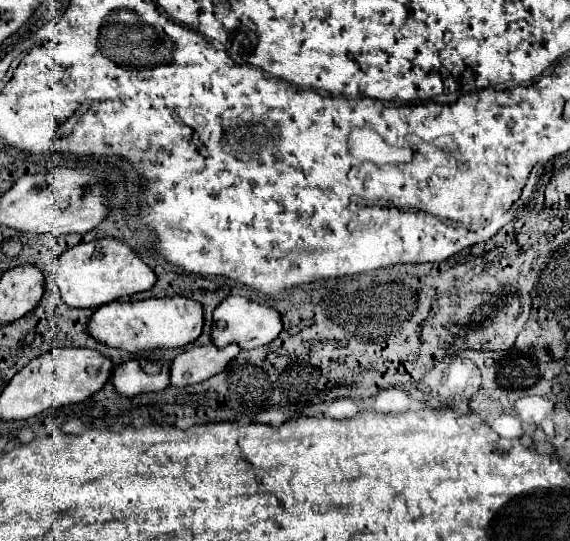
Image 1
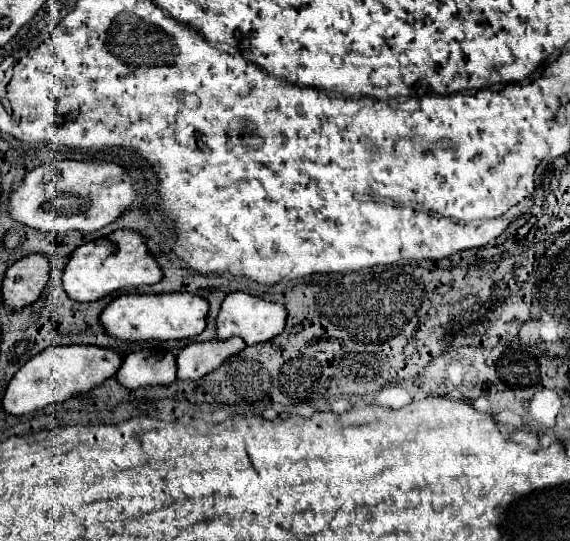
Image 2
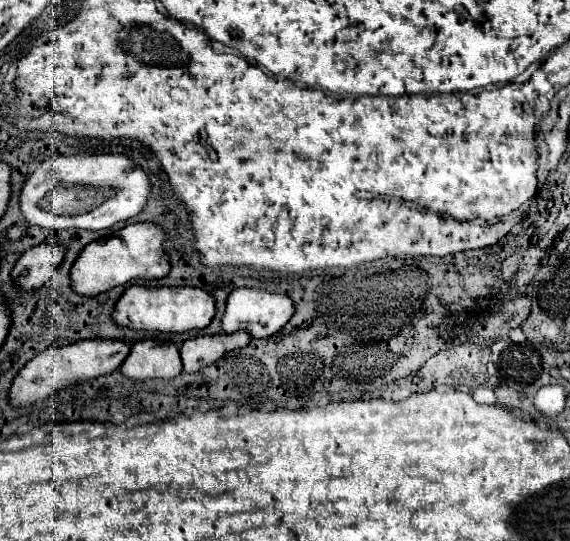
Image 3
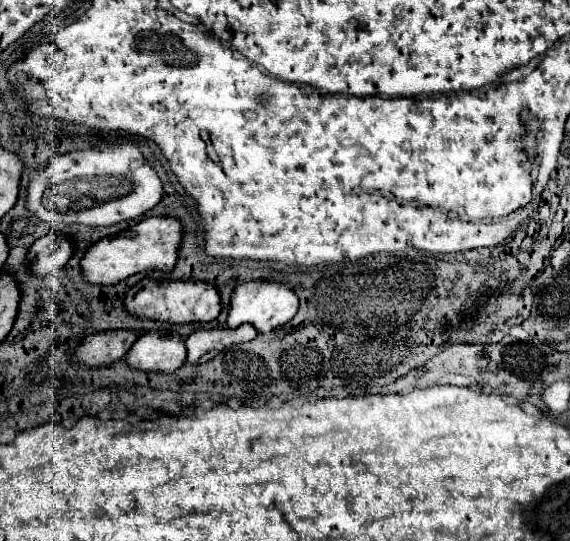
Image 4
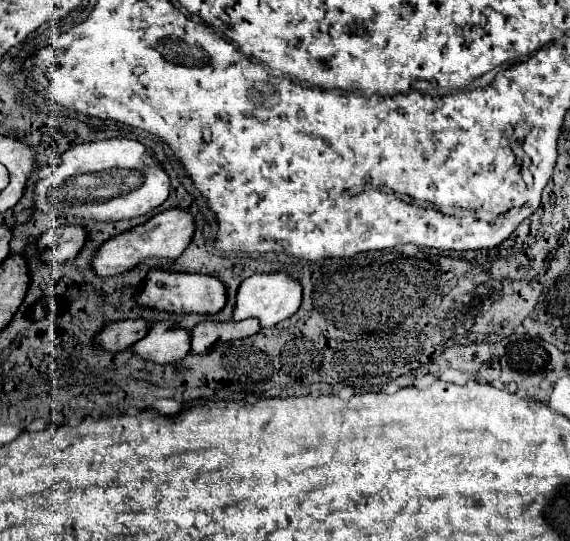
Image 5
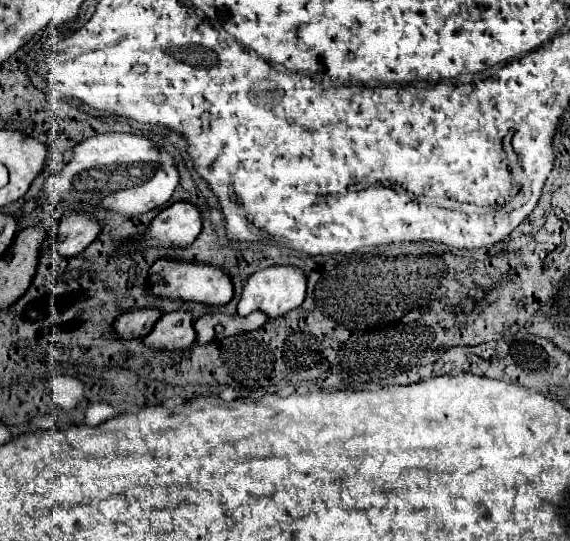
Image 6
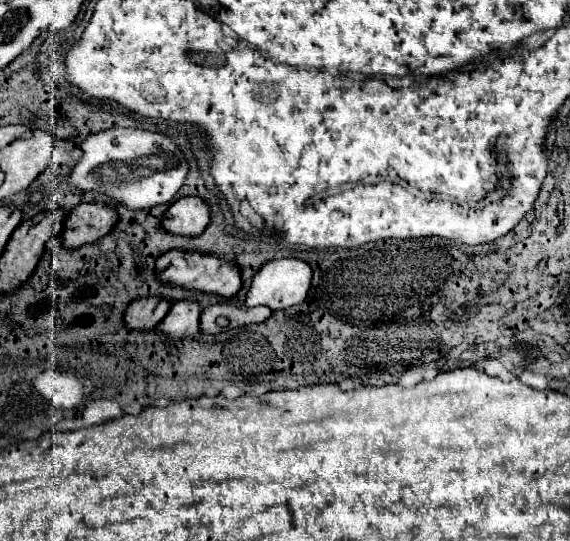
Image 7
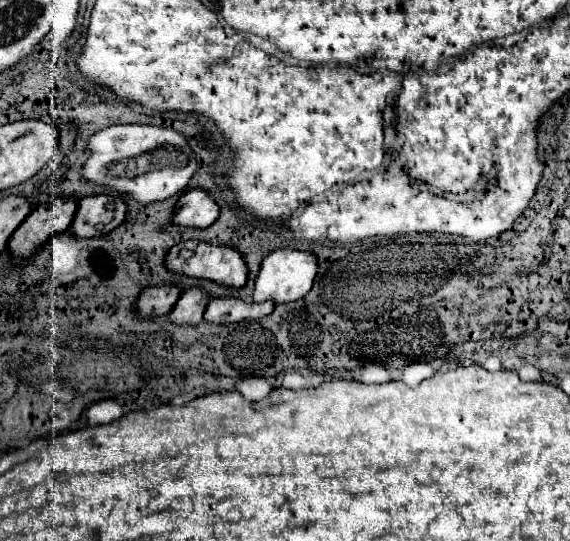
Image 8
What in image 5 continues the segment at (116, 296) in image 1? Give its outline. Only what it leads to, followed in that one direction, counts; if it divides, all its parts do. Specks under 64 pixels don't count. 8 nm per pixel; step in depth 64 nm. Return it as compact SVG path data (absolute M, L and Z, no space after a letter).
M166 210L166 212L160 212L160 214L152 216L144 224L134 226L128 232L122 232L118 236L108 238L96 250L90 266L92 266L96 276L106 278L106 276L124 274L124 272L132 270L134 266L138 266L140 262L144 262L146 258L176 260L186 250L186 246L190 244L192 234L194 234L194 222L192 222L192 216L188 212L184 212L184 210Z

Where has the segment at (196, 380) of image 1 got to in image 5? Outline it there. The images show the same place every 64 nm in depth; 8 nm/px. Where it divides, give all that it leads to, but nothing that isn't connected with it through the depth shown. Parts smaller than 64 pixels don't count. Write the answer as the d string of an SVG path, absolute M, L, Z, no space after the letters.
M206 320L196 324L192 330L192 342L190 342L190 352L192 354L204 354L208 352L216 342L230 342L230 340L240 340L254 336L260 330L258 320L244 320L244 322L214 322Z

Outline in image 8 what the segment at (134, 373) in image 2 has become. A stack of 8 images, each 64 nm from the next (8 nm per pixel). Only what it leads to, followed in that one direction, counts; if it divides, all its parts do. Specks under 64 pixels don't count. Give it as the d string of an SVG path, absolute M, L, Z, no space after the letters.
M190 288L178 298L172 312L168 314L168 320L172 320L176 326L198 326L202 322L206 304L208 294L202 288Z

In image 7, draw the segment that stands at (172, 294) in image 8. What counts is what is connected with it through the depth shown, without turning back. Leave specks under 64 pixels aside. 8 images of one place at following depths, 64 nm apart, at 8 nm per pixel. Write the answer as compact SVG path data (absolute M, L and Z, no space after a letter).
M142 298L132 302L124 312L124 324L128 328L136 330L152 330L160 324L160 320L170 310L168 302L162 302L160 298Z

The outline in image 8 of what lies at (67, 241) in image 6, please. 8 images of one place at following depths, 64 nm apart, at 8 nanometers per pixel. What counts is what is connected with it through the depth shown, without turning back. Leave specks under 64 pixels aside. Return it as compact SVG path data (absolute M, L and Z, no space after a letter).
M90 196L78 202L74 222L68 232L76 238L94 238L110 234L126 218L126 204L118 204L112 196Z

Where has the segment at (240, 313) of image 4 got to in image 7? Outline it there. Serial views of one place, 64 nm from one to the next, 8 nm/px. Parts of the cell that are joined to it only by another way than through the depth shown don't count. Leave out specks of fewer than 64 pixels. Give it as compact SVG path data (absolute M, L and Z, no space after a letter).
M280 258L280 260L272 260L268 264L264 264L252 278L252 284L246 292L246 300L244 306L252 308L252 306L268 306L272 312L276 310L284 310L296 304L302 304L308 288L310 288L310 276L312 270L308 268L308 264L304 264L302 260L296 258Z

